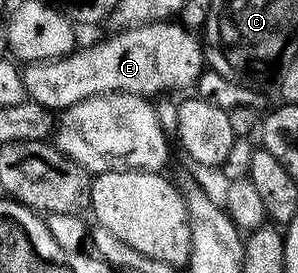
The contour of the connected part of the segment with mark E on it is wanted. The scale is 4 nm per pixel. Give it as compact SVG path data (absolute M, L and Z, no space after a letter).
M174 20L120 29L96 45L78 48L49 62L30 62L22 68L27 97L52 111L62 111L102 93L132 93L148 99L194 86L205 71L202 40Z

